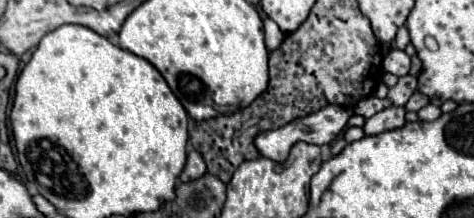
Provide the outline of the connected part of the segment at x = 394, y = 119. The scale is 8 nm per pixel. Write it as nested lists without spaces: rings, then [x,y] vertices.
[[[391,106],[391,108],[385,108],[385,110],[377,112],[375,116],[367,118],[363,124],[363,132],[367,136],[375,136],[375,134],[381,134],[385,130],[401,128],[403,124],[405,124],[405,108]]]

